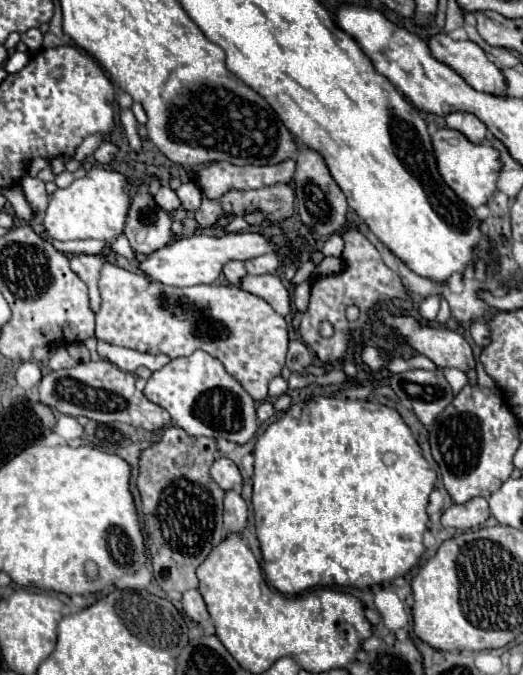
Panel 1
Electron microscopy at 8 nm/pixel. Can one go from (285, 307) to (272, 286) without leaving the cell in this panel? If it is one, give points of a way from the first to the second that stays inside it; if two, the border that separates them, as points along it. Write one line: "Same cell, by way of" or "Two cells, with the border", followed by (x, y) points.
Same cell, by way of (278, 297)

